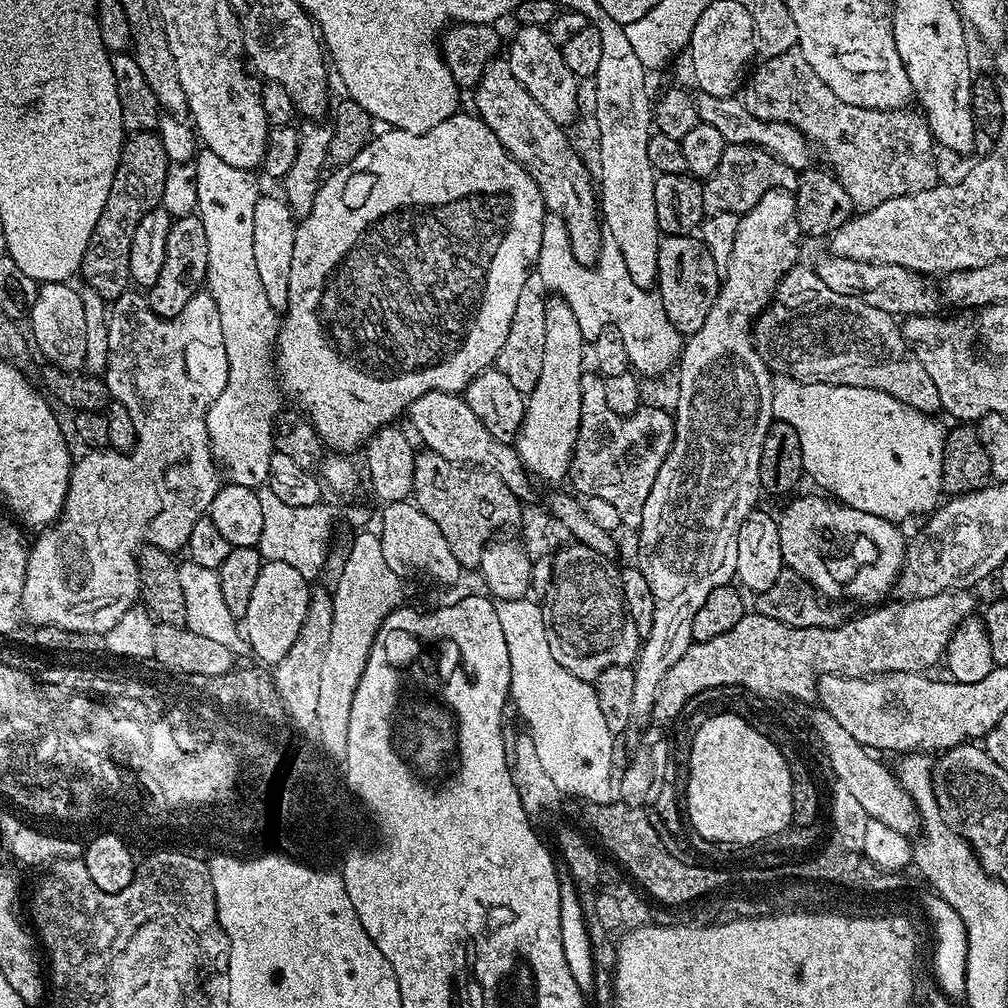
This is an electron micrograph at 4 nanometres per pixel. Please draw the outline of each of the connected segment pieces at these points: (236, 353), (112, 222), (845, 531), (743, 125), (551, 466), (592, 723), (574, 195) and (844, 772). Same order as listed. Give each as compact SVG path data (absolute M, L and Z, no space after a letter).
M201 147L194 157L197 180L197 204L202 226L206 226L208 243L208 275L206 290L218 306L222 318L226 358L232 356L228 367L232 369L232 384L226 382L228 392L221 390L224 400L260 400L260 416L276 416L281 411L281 393L274 375L274 345L278 331L278 312L270 306L258 278L253 257L253 219L255 203L262 189L247 168L230 166L222 162L214 150Z
M155 131L133 132L124 140L118 170L114 174L114 182L110 182L110 195L106 197L106 206L102 206L102 214L98 218L98 226L94 226L94 234L90 234L90 242L86 246L86 254L82 258L79 270L79 275L84 276L83 283L98 290L105 302L118 299L124 292L129 291L133 283L130 272L130 246L134 239L135 227L148 211L161 203L169 165L166 150Z
M797 495L792 498L797 500L789 499L784 513L778 516L778 539L781 542L783 567L792 569L811 583L821 597L829 596L832 600L840 600L843 596L849 596L860 604L868 604L864 606L879 605L887 597L884 595L893 591L896 579L900 577L900 567L904 564L906 536L900 533L901 525L886 518L878 518L874 514L866 514L862 510L849 508L827 495L816 495L820 496Z
M700 92L696 96L696 105L701 121L714 126L714 130L720 131L722 138L728 144L753 144L759 148L765 148L767 152L777 156L780 161L784 161L786 166L799 172L811 165L810 142L792 124L754 118L754 114L750 114L750 110L744 103L731 96L711 96Z
M549 295L546 300L546 350L542 360L542 374L538 374L534 390L527 393L524 421L520 435L514 441L520 461L535 479L537 476L540 480L560 480L569 475L582 418L580 377L586 371L584 348L586 352L586 339L579 329L574 310L563 296Z
M532 598L502 600L496 604L496 609L498 622L502 622L502 634L506 634L506 650L510 650L510 700L516 703L521 718L528 723L527 735L534 738L534 746L546 774L550 774L554 786L558 786L565 797L574 796L580 802L585 796L593 800L607 800L610 782L614 779L614 737L602 718L595 687L589 681L570 674L566 666L558 666L558 662L554 662L548 641L550 629L546 623L545 609L541 605L539 608Z
M507 59L489 60L482 78L477 82L475 115L479 116L502 142L502 146L534 178L544 199L545 209L551 215L562 218L570 242L570 250L580 264L593 265L600 256L602 243L601 205L598 203L598 188L594 176L588 173L582 157L568 141L565 129L510 74Z
M820 709L815 721L820 732L819 747L823 747L824 756L832 755L832 761L827 763L827 767L845 788L843 791L846 796L857 801L868 818L885 823L890 826L890 830L898 830L898 834L911 837L912 831L920 828L920 813L916 811L916 803L912 801L908 791L896 779L895 771L891 767L887 768L880 761L883 759L879 755L854 742L853 736L829 712Z

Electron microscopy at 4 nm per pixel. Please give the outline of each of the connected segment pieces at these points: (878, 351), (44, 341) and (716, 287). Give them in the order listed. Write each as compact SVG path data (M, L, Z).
M804 262L797 263L795 268L791 268L782 277L771 302L756 317L754 343L758 354L773 373L792 376L795 380L805 382L878 390L898 398L898 402L917 408L920 412L936 414L941 411L937 387L912 353L911 346L904 340L897 317L886 310L866 306L866 302L858 298L850 298L846 294L838 294L838 290L830 290L830 286L826 286L826 282L818 278L815 267L807 268Z
M68 282L39 285L36 301L32 306L30 340L45 357L47 363L56 365L63 372L75 372L84 368L86 356L86 314L82 311L79 291Z
M661 235L657 246L655 287L666 310L666 318L670 318L681 337L687 338L702 330L702 322L706 322L706 314L710 314L710 306L714 306L718 298L721 283L722 274L718 266L714 266L714 258L710 258L710 250L706 250L699 235Z

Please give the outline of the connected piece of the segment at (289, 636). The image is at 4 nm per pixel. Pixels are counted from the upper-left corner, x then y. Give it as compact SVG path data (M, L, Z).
M269 560L258 570L258 579L250 594L250 606L246 606L246 614L242 618L242 632L248 642L251 655L256 655L261 665L275 666L282 658L286 658L286 650L294 646L294 638L298 638L298 630L302 630L302 622L306 622L310 581L302 578L294 566L286 566L281 560Z

